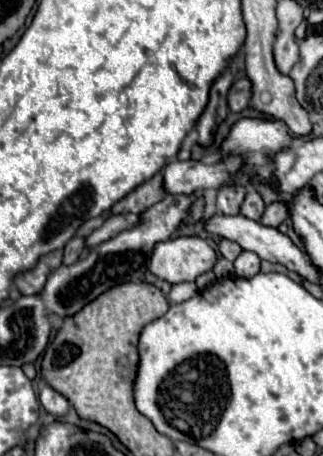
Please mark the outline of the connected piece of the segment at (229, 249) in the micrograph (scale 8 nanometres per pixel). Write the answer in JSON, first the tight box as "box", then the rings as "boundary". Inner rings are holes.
{"box":[219,240,241,262],"boundary":[[[221,240],[221,244],[219,244],[219,252],[221,252],[221,256],[225,256],[227,260],[233,262],[233,260],[241,254],[241,246],[235,244],[235,242],[231,242],[231,240]]]}

